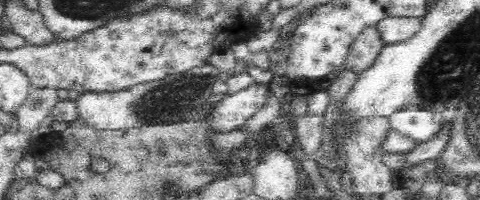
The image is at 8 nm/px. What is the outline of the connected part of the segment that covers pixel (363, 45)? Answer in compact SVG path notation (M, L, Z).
M376 26L364 28L353 42L342 70L352 72L358 77L371 68L383 46Z

